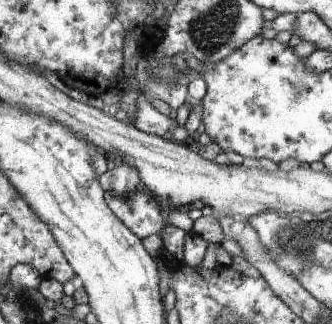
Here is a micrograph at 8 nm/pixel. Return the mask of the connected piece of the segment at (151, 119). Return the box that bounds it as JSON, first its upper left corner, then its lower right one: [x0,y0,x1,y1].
[134,93,178,137]

